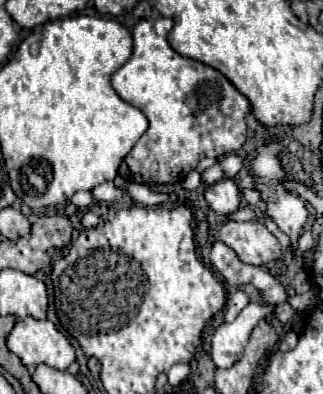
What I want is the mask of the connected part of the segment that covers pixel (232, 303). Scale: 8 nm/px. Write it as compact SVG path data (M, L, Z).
M239 290L237 294L231 294L229 298L227 298L227 312L225 312L225 320L229 322L229 320L233 320L247 304L251 302L251 298L243 292L243 290Z

